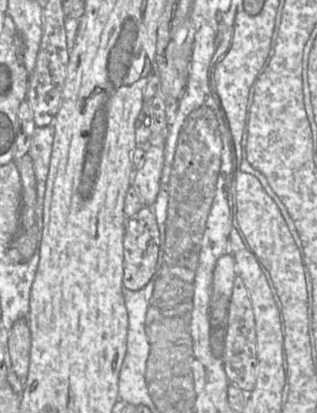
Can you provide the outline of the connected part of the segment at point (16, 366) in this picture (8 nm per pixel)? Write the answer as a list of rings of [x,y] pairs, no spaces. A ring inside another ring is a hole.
[[[26,318],[13,325],[8,341],[10,370],[24,380],[28,374],[31,349],[31,332]]]

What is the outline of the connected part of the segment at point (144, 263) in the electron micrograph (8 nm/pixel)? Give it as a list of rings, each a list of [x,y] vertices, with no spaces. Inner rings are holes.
[[[152,207],[127,218],[123,239],[123,287],[138,291],[153,277],[159,256],[160,233]]]

